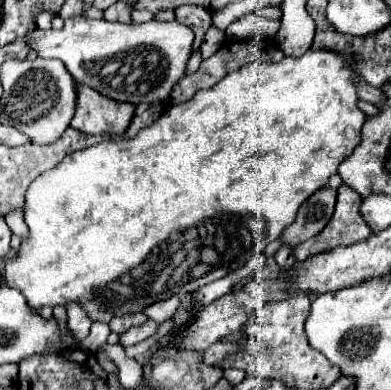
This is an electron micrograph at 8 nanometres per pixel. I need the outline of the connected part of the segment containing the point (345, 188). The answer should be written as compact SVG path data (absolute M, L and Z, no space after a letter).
M343 183L337 189L337 205L331 221L319 235L311 237L309 241L293 249L295 261L305 261L315 253L335 249L337 245L351 245L353 241L361 241L369 237L371 229L363 221L359 213L359 205L361 205L361 197L349 185Z

